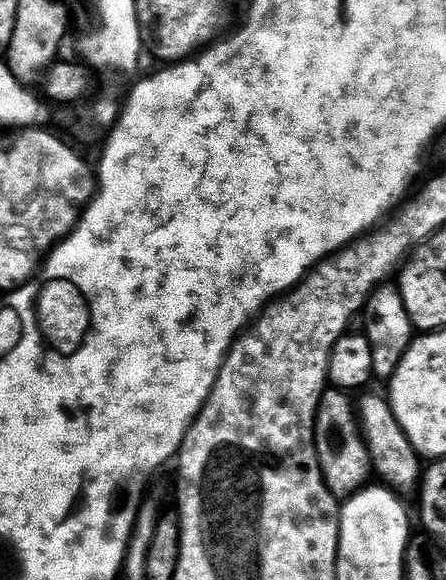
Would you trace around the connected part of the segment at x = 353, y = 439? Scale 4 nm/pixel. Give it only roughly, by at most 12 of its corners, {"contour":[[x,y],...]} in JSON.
{"contour":[[326,389],[315,444],[338,500],[365,489],[369,450],[344,393]]}

